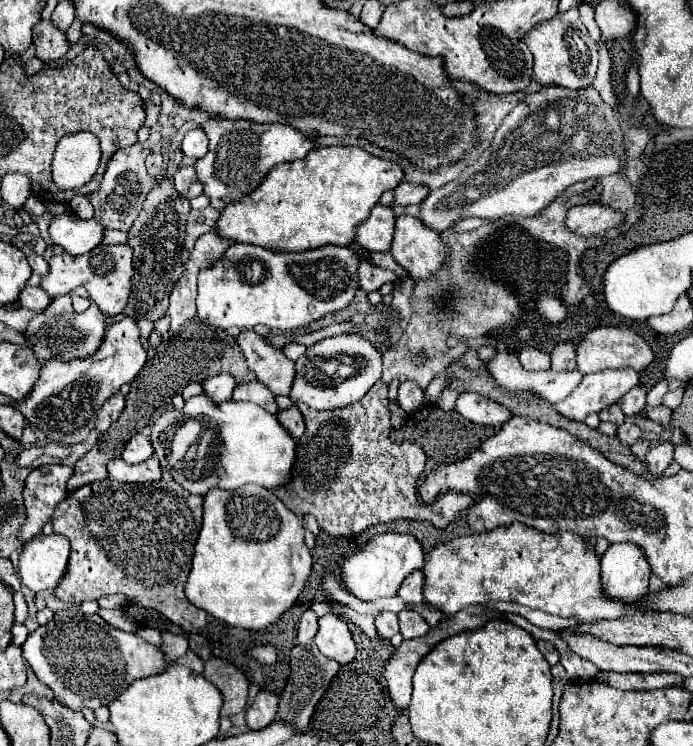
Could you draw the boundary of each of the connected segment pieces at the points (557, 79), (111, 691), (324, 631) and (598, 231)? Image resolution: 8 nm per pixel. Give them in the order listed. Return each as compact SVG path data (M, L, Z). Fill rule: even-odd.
M570 7L566 13L558 13L546 23L530 29L524 41L534 55L534 79L540 85L562 85L568 89L592 85L598 69L598 47L582 23L576 7Z
M68 607L68 609L56 611L48 625L38 627L34 633L28 635L26 643L22 645L22 651L24 651L24 659L28 661L28 665L36 673L36 677L54 691L54 697L62 705L66 705L74 711L78 711L80 707L96 709L100 705L108 705L108 703L112 703L114 697L118 697L122 691L126 691L126 687L132 681L150 677L150 675L158 675L158 673L166 671L170 665L166 655L152 643L142 641L138 635L110 627L100 615L82 615L78 611L78 607Z
M322 615L318 619L320 629L314 637L314 643L318 645L320 653L328 659L338 661L340 665L346 665L356 655L356 645L352 641L352 633L348 625L336 617L336 615Z
M600 203L570 207L566 215L566 229L580 237L598 237L622 223L622 215Z

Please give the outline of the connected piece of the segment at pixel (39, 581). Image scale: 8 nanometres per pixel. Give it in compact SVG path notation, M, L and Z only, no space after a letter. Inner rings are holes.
M58 533L38 535L30 539L20 551L20 581L34 593L44 589L52 591L66 571L68 555L70 543L66 537Z

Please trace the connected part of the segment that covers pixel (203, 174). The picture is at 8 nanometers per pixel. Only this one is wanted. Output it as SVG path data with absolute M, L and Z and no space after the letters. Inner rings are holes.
M208 119L204 123L204 133L210 139L208 153L196 161L196 177L204 185L204 193L210 205L216 209L238 201L240 197L254 191L266 173L284 161L304 159L314 147L312 139L306 139L300 131L282 125L258 125L258 123L230 123L226 119Z

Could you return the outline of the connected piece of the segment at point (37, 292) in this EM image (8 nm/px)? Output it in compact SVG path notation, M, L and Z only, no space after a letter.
M26 285L22 291L20 291L20 295L18 295L18 301L20 301L20 305L22 307L26 307L26 309L32 309L32 311L42 311L42 309L46 309L48 307L48 303L50 303L50 297L46 295L46 291L42 291L40 287L30 287L30 285Z

